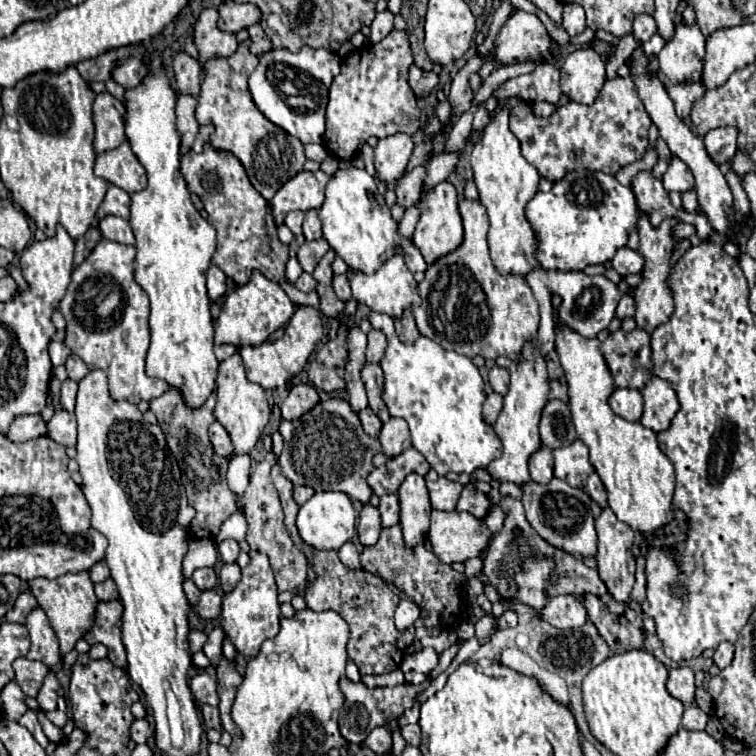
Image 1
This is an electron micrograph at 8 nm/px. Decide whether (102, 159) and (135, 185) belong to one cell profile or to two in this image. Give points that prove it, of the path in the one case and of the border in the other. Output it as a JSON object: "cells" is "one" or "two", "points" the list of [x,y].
{"cells":"one","points":[[121,182]]}

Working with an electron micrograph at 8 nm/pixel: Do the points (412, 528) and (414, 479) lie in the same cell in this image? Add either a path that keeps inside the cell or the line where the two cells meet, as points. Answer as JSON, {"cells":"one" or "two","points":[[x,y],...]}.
{"cells":"one","points":[[408,503]]}

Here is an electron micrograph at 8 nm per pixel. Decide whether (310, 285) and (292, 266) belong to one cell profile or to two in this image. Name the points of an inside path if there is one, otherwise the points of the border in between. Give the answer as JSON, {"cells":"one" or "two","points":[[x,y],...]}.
{"cells":"two","points":[[294,285],[295,282],[297,282],[297,280],[299,279],[299,276],[301,276],[301,274],[303,274],[304,271]]}

